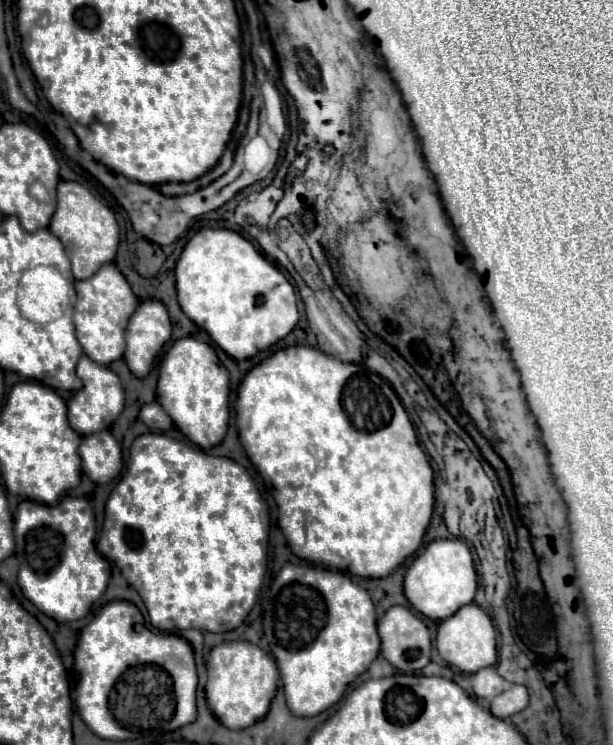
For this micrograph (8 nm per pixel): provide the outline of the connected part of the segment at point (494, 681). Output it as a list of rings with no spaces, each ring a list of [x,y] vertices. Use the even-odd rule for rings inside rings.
[[[494,666],[482,668],[476,674],[472,674],[470,684],[472,684],[472,690],[478,698],[494,698],[508,688],[508,682],[496,672]]]

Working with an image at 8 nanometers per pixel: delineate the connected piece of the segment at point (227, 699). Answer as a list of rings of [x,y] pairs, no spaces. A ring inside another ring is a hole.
[[[226,642],[210,650],[206,668],[206,700],[214,716],[226,728],[248,728],[266,716],[278,684],[278,666],[272,656],[250,642]]]

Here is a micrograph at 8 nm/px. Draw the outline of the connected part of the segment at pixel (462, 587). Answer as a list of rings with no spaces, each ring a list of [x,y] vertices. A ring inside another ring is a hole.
[[[434,540],[412,562],[404,576],[404,594],[410,604],[432,620],[444,620],[474,600],[478,576],[470,548],[462,540]]]

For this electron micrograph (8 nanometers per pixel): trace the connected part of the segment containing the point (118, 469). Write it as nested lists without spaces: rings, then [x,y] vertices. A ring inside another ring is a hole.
[[[108,430],[84,436],[80,444],[80,458],[84,474],[96,484],[112,482],[123,471],[122,448]]]

